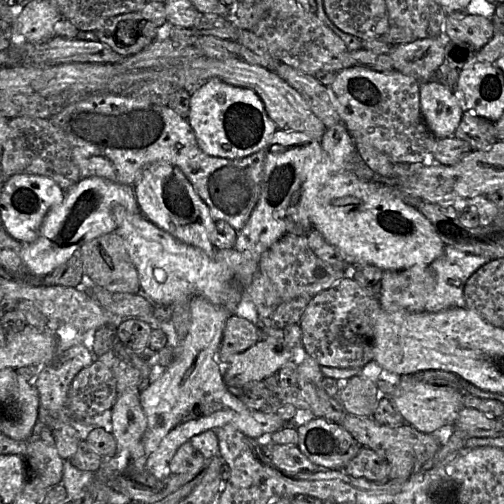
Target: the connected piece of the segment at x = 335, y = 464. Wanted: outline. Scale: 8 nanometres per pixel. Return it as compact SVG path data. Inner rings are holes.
M312 417L296 428L297 447L314 464L341 470L358 454L361 445L339 423Z

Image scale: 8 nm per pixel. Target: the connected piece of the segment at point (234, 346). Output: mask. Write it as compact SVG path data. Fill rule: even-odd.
M231 315L224 325L219 347L221 365L226 366L234 355L247 350L259 339L260 335L253 323L238 315Z

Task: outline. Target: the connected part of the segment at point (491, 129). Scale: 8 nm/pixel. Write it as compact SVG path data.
M468 111L463 113L454 136L466 141L473 151L486 150L499 141L494 122Z

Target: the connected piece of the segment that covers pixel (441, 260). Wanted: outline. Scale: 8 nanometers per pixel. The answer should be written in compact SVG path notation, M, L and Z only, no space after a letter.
M445 245L443 253L429 265L435 276L435 287L424 310L434 313L454 307L467 308L464 298L465 283L491 259Z

